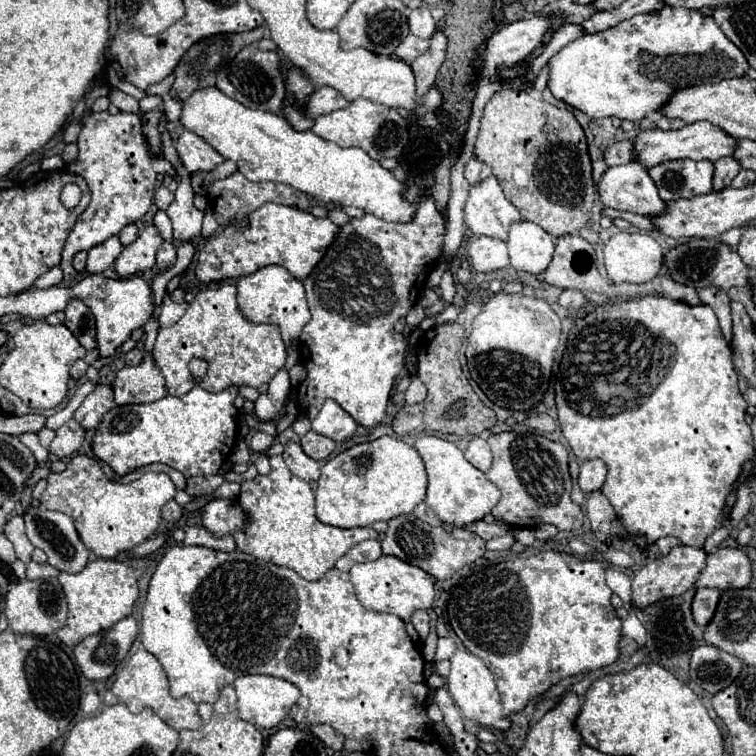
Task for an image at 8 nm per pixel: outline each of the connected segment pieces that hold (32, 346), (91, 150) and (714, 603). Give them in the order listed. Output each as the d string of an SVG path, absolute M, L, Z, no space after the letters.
M44 319L22 325L14 337L14 349L4 359L4 389L12 391L32 409L54 409L68 393L70 367L80 357L86 357L86 349L78 339L60 323L48 325Z
M108 111L92 113L86 119L78 135L78 157L74 163L66 165L66 171L84 177L92 195L90 205L78 217L62 251L60 269L68 279L74 279L78 275L76 269L72 267L74 255L78 251L92 249L94 245L106 241L112 235L118 235L124 225L144 217L154 199L156 175L158 173L174 175L174 171L166 159L150 157L148 143L142 133L142 121L138 115L134 113L110 115Z
M704 587L704 589L696 591L694 601L692 601L692 615L700 627L706 627L712 621L716 607L718 607L718 601L720 601L718 589L706 589Z

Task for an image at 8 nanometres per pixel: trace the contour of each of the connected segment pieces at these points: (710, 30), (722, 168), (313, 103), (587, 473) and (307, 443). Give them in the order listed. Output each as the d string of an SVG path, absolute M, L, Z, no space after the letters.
M668 5L658 15L636 15L612 29L606 29L604 33L582 35L580 39L560 49L560 53L550 59L548 67L548 89L556 99L584 111L594 119L618 117L626 121L644 119L648 113L662 107L668 97L682 87L744 77L744 73L750 69L742 51L722 33L712 17L702 15L698 9L676 9Z
M722 157L714 163L714 191L722 191L726 187L730 187L730 181L736 177L736 173L740 171L740 165L736 159L732 157Z
M318 87L314 91L314 95L310 97L306 115L310 119L316 119L316 117L332 113L336 109L346 109L348 105L350 105L350 101L346 101L336 89L332 89L332 87Z
M590 459L580 465L578 485L584 493L598 491L604 485L604 479L606 479L606 463L602 459Z
M308 431L308 433L300 439L300 447L302 447L302 451L304 451L308 457L312 457L312 459L316 459L316 461L324 461L324 459L330 457L330 453L334 451L336 443L334 443L332 439L328 439L328 437L324 437L324 435L318 435L318 433L314 433L314 431Z

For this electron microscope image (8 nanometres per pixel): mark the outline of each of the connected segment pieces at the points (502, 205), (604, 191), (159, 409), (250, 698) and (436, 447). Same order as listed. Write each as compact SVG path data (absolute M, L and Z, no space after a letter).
M496 177L470 187L464 213L464 223L474 235L488 235L502 241L508 239L510 225L522 221L518 209L504 197Z
M636 161L608 167L598 181L598 193L602 203L612 209L646 217L664 213L664 201L658 197L648 169Z
M198 385L182 397L164 397L148 405L112 407L104 413L92 439L92 453L108 463L118 475L136 471L150 463L166 463L184 477L216 475L234 450L240 426L239 410L234 407L238 387L208 393Z
M244 675L234 681L234 689L238 695L238 713L244 721L262 727L262 729L274 729L290 711L290 707L298 701L300 689L284 679L270 677L270 675Z
M420 435L414 443L414 449L420 453L426 473L428 473L428 489L426 489L426 505L452 527L464 527L466 523L482 519L500 499L500 491L492 485L482 471L470 465L464 459L464 453L450 441L434 437L434 435Z

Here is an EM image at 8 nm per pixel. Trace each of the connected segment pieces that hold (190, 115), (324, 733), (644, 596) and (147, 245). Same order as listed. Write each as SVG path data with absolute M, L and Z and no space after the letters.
M204 87L194 91L186 101L182 101L182 115L180 123L184 129L196 133L202 137L212 149L216 149L224 159L232 159L238 165L238 171L248 179L248 181L276 181L276 183L286 183L294 189L300 189L324 203L334 203L334 205L354 205L360 207L366 213L372 213L384 221L410 221L414 215L414 207L402 199L400 191L406 187L400 183L392 171L382 169L378 161L370 159L364 149L358 147L340 147L332 141L324 141L322 137L314 135L312 131L298 133L294 131L288 121L282 115L266 113L266 111L254 111L244 107L242 103L234 101L232 97L224 95L218 87Z
M314 725L314 727L310 727L328 747L332 747L334 751L342 751L344 749L344 735L342 733L338 733L338 731L334 731L330 725Z
M682 545L682 547L674 547L666 557L660 557L660 559L644 565L638 571L638 575L632 579L632 607L646 609L660 599L684 595L696 583L696 577L702 571L704 561L706 561L706 553L702 549Z
M148 225L132 245L124 247L124 251L114 263L114 271L120 277L130 277L136 273L144 273L146 269L152 269L156 249L160 247L160 243L162 243L162 237L158 229L154 225Z

